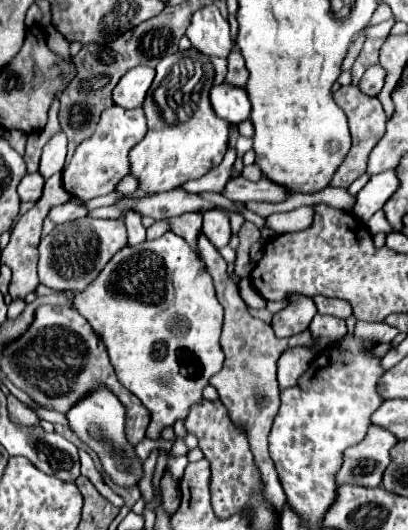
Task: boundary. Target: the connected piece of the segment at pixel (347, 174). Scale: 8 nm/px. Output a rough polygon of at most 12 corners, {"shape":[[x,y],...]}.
{"shape":[[357,85],[335,103],[349,119],[353,145],[331,182],[349,186],[367,171],[387,117],[379,99]]}

